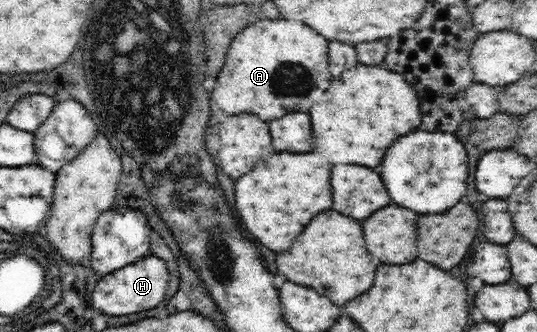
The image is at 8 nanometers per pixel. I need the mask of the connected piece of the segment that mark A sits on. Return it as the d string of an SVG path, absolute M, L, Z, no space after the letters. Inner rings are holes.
M290 20L250 24L233 38L227 54L226 64L218 73L218 84L210 89L214 90L212 98L226 114L250 112L262 120L272 120L296 110L308 112L314 96L328 90L332 80L328 70L328 40L310 26ZM284 46L300 46L300 54L284 52Z

